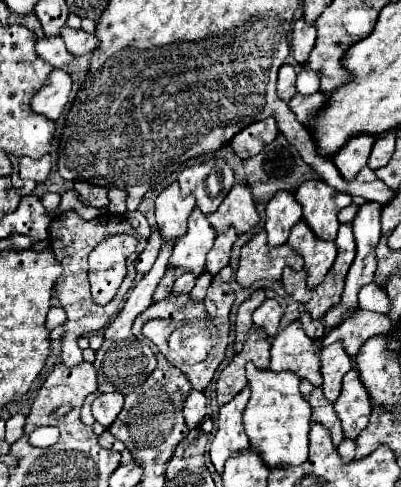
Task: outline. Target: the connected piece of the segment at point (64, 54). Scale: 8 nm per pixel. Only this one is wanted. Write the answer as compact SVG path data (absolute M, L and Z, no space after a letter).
M60 35L38 39L38 41L36 41L36 53L38 53L44 61L48 61L52 67L58 67L58 69L66 67L66 65L74 59L74 55L70 55L70 53L66 51L66 47L64 47Z

